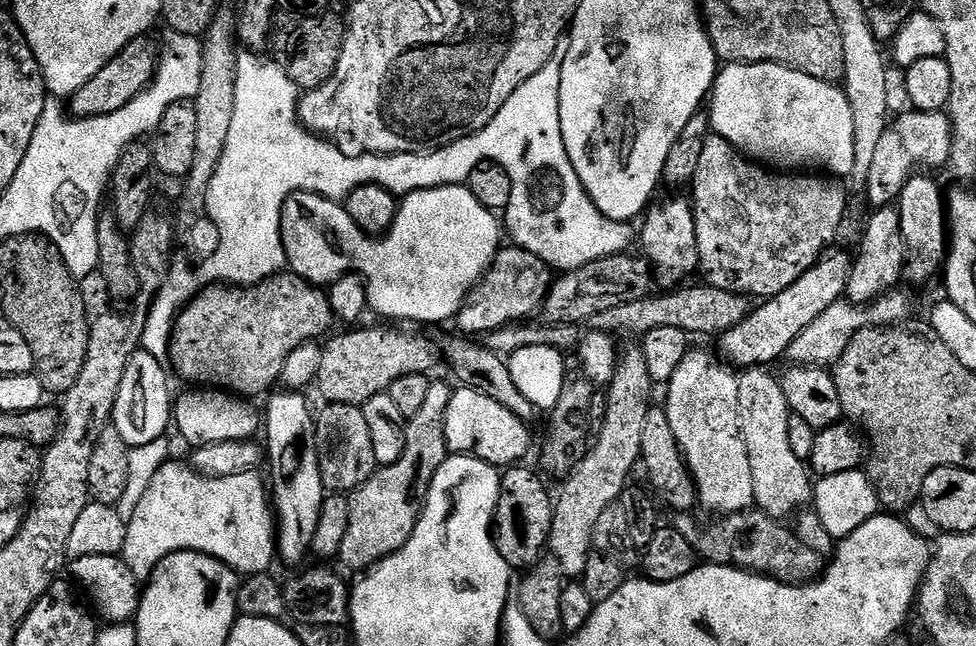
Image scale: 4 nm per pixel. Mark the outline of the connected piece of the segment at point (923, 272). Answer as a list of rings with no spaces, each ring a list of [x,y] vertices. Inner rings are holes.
[[[912,175],[900,191],[898,201],[904,246],[911,252],[904,261],[903,279],[912,284],[924,284],[935,272],[937,275],[942,257],[950,243],[950,233],[946,227],[946,196],[943,191],[940,193],[939,186],[928,176],[931,175]]]

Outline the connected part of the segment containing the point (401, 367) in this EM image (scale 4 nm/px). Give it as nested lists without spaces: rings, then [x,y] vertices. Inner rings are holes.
[[[388,326],[392,328],[364,328],[344,330],[341,336],[333,338],[329,344],[322,347],[322,366],[318,366],[315,387],[320,388],[323,398],[330,404],[359,404],[363,406],[374,394],[388,391],[388,387],[398,378],[406,378],[406,374],[422,374],[428,376],[431,368],[438,364],[438,348],[431,344],[424,336],[415,336],[412,332],[403,332],[403,327]]]

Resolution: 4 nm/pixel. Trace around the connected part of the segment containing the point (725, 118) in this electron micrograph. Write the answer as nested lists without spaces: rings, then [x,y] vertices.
[[[725,63],[717,71],[716,83],[712,85],[710,93],[710,128],[713,133],[726,142],[730,142],[739,152],[744,153],[749,161],[772,170],[819,170],[832,178],[851,177],[854,170],[854,117],[850,115],[850,102],[846,98],[843,87],[835,83],[819,80],[810,74],[800,72],[796,68],[788,68],[784,64],[729,64]]]

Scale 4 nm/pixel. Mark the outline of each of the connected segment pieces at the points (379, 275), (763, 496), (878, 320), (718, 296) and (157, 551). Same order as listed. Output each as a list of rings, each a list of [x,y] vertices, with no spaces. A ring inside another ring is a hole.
[[[464,184],[438,186],[437,188],[411,192],[408,196],[403,197],[399,201],[396,217],[390,226],[390,230],[385,232],[383,236],[373,238],[356,225],[354,218],[350,218],[350,214],[344,209],[343,203],[327,200],[325,196],[319,196],[313,192],[295,192],[290,198],[286,198],[286,202],[282,206],[280,233],[284,243],[284,252],[288,256],[287,267],[295,275],[301,276],[302,279],[308,281],[309,284],[313,286],[330,286],[338,278],[355,274],[363,280],[364,287],[368,290],[368,303],[373,313],[376,311],[380,316],[389,316],[392,319],[389,321],[392,322],[417,320],[420,324],[440,324],[443,320],[451,321],[456,313],[460,311],[460,307],[464,305],[464,300],[468,296],[468,291],[480,281],[480,277],[491,266],[492,259],[500,251],[502,241],[500,241],[500,224],[496,221],[496,216],[497,213],[493,209],[482,206],[482,202],[478,202],[478,198],[474,198],[474,194],[470,194],[470,190]]]
[[[761,366],[746,368],[739,373],[740,432],[746,442],[746,454],[750,454],[750,474],[754,474],[755,507],[767,516],[784,522],[795,517],[807,505],[804,504],[807,500],[809,503],[813,499],[814,480],[810,475],[809,465],[799,460],[790,447],[790,418],[793,414],[779,379],[768,372],[771,371]]]
[[[893,290],[879,296],[870,304],[853,304],[847,299],[841,298],[830,306],[830,310],[825,310],[823,314],[818,314],[794,342],[790,342],[786,353],[787,363],[792,366],[802,368],[827,368],[831,369],[836,361],[844,359],[846,346],[863,328],[887,328],[894,324],[902,324],[913,315],[912,304],[908,301],[908,296],[901,290]]]
[[[699,282],[693,288],[680,286],[675,290],[665,291],[664,296],[653,294],[646,298],[638,298],[638,302],[626,302],[622,306],[614,306],[610,310],[602,310],[602,314],[594,314],[590,321],[593,332],[629,332],[635,338],[642,338],[650,330],[662,330],[662,326],[674,326],[693,337],[712,336],[719,338],[726,330],[734,330],[738,322],[742,322],[750,313],[749,297],[718,290],[713,284]]]
[[[164,464],[162,470],[154,474],[154,482],[150,482],[146,494],[142,494],[138,510],[134,510],[134,514],[126,521],[128,533],[122,555],[130,570],[134,570],[136,579],[147,581],[158,562],[175,552],[201,552],[213,556],[244,578],[271,573],[272,563],[278,560],[278,549],[274,535],[274,508],[270,503],[265,477],[263,480],[261,473],[254,471],[230,474],[230,478],[210,478],[184,464]]]

